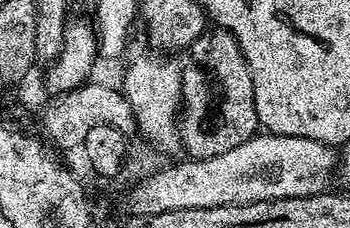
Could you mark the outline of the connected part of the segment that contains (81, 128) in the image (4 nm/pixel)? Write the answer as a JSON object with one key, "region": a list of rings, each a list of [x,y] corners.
{"region":[[[93,84],[80,85],[78,89],[52,98],[54,101],[41,113],[41,129],[45,132],[46,142],[49,140],[57,149],[80,150],[91,127],[115,127],[123,135],[134,132],[133,112],[124,92],[120,88],[112,89],[109,85]]]}

